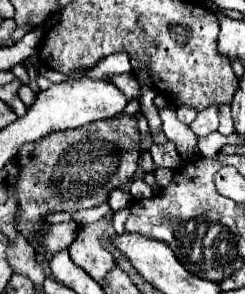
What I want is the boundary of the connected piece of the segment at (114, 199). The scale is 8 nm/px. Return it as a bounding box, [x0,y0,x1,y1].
[108,189,133,211]

